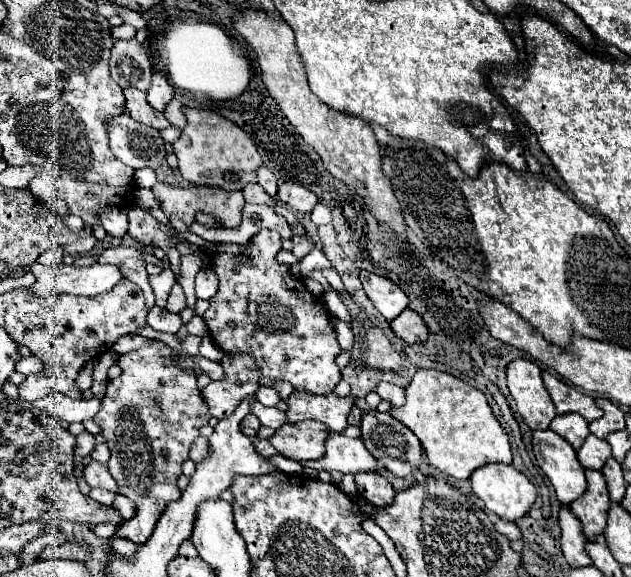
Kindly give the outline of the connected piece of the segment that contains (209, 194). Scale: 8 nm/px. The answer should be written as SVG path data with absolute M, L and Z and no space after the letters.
M156 183L152 193L160 199L166 215L176 215L186 225L194 223L198 211L206 211L224 227L238 227L244 197L240 191L214 191L214 187L170 187Z

